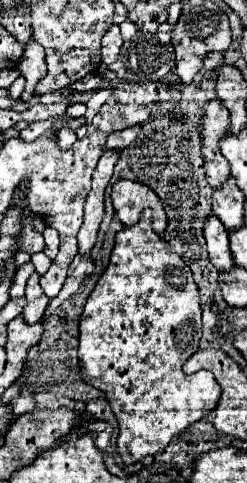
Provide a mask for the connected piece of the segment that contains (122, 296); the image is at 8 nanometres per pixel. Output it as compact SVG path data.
M145 208L141 212L141 220L135 226L129 226L129 228L123 228L121 232L117 232L109 266L103 272L103 276L99 278L99 282L95 284L93 292L89 294L87 304L83 308L83 314L79 318L79 366L81 366L81 378L87 384L91 384L93 388L101 390L105 394L107 402L111 404L111 410L113 410L113 414L115 414L115 418L117 418L119 424L119 435L117 438L118 453L125 465L139 462L145 456L163 450L171 442L171 438L175 434L183 432L187 426L191 426L193 422L205 418L211 410L215 410L215 406L217 406L217 402L221 398L221 388L219 388L215 376L213 374L205 374L205 372L187 376L181 370L181 366L185 364L185 360L199 350L199 340L201 340L201 306L199 306L199 292L197 292L197 286L193 282L191 268L171 250L171 246L159 234L153 232L153 228L151 228L151 210Z

